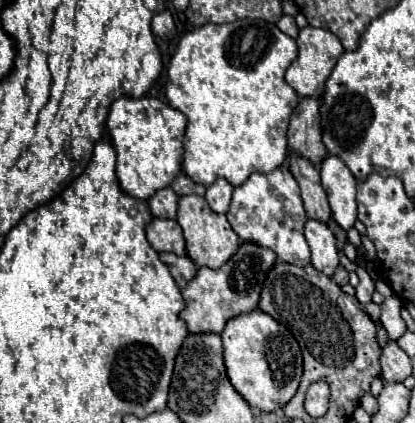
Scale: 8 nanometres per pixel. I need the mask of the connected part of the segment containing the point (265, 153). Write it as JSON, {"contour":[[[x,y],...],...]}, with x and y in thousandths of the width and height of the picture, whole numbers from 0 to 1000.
{"contour":[[[571,47],[557,57],[489,57],[475,61],[455,76],[446,76],[427,109],[422,123],[412,132],[407,161],[402,161],[402,199],[398,199],[398,232],[407,241],[412,255],[441,265],[451,274],[451,307],[446,307],[446,326],[441,326],[441,407],[475,435],[489,440],[508,440],[518,426],[542,421],[557,440],[581,440],[610,407],[629,407],[643,411],[663,397],[672,397],[687,374],[692,374],[692,303],[696,303],[696,279],[706,255],[720,241],[716,217],[687,194],[687,165],[701,156],[701,147],[716,137],[716,104],[706,90],[696,90],[692,80],[682,80],[663,57],[653,52],[634,52],[634,47]]]}

